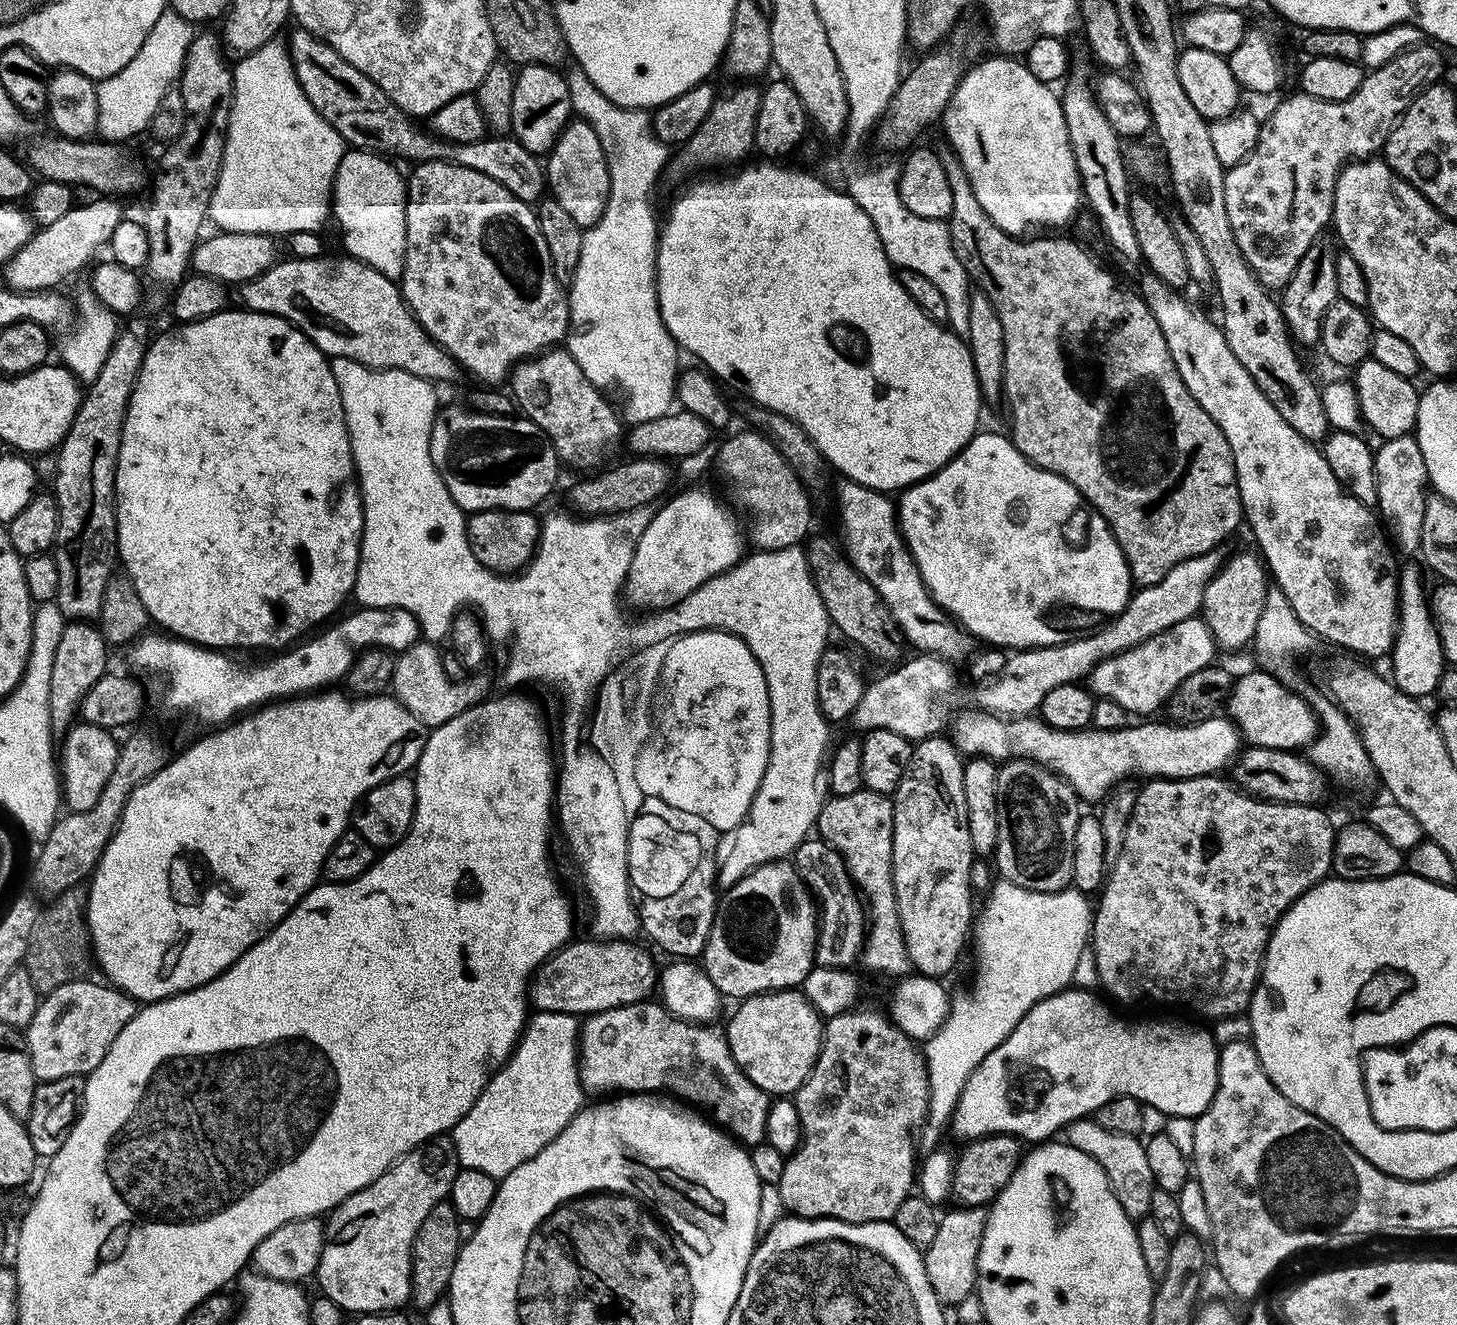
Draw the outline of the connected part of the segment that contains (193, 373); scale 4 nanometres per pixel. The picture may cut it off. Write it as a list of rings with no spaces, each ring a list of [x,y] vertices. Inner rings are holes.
[[[225,310],[225,311],[220,311],[220,312],[218,312],[218,313],[214,313],[214,315],[213,315],[213,316],[208,316],[208,317],[202,317],[202,318],[201,318],[201,319],[200,319],[200,320],[194,320],[194,321],[190,321],[190,322],[188,322],[188,323],[177,323],[177,324],[176,324],[176,325],[175,325],[175,326],[174,326],[174,327],[176,327],[176,328],[172,328],[172,329],[170,329],[170,330],[169,330],[169,332],[164,332],[164,333],[162,333],[162,334],[161,334],[161,336],[160,336],[160,337],[158,337],[158,338],[157,338],[157,340],[156,340],[156,337],[155,337],[155,339],[153,339],[153,340],[152,340],[152,341],[151,341],[151,343],[149,343],[149,346],[148,346],[148,349],[147,349],[147,350],[146,350],[146,354],[145,354],[145,355],[144,355],[144,357],[143,357],[143,358],[142,358],[142,370],[141,370],[141,371],[140,371],[140,373],[139,373],[139,374],[138,374],[138,382],[134,382],[134,394],[130,394],[130,402],[129,402],[129,403],[128,403],[128,409],[127,409],[127,410],[126,410],[126,418],[125,418],[125,419],[124,419],[124,429],[123,429],[123,430],[122,430],[122,442],[121,442],[121,443],[120,443],[120,453],[119,453],[119,454],[118,454],[118,462],[117,462],[117,463],[116,463],[116,550],[117,550],[117,553],[118,553],[118,560],[119,560],[119,563],[120,563],[120,564],[121,564],[121,565],[122,565],[122,568],[123,568],[123,564],[124,564],[124,568],[125,568],[125,569],[124,569],[124,568],[123,568],[123,571],[124,571],[124,572],[125,572],[125,573],[126,573],[126,575],[127,575],[127,577],[128,577],[128,579],[130,579],[130,580],[132,580],[132,581],[133,581],[133,582],[134,582],[134,590],[138,590],[138,598],[142,598],[142,606],[146,606],[146,610],[147,610],[147,611],[148,611],[148,615],[149,615],[149,617],[151,617],[151,619],[152,619],[152,620],[153,620],[153,621],[155,621],[155,623],[156,623],[156,620],[157,620],[157,622],[158,622],[158,623],[160,623],[160,624],[161,624],[161,626],[160,626],[160,625],[159,625],[159,627],[160,627],[160,628],[161,628],[161,629],[163,629],[163,631],[164,631],[164,632],[165,632],[165,633],[168,633],[168,634],[171,634],[171,635],[172,635],[172,636],[173,636],[173,637],[176,637],[176,638],[179,638],[179,639],[181,639],[181,640],[188,640],[188,641],[189,641],[189,642],[190,642],[190,643],[192,643],[192,644],[199,644],[199,645],[200,645],[200,647],[201,647],[201,648],[214,648],[214,649],[217,649],[217,650],[232,650],[232,649],[228,649],[228,648],[276,648],[276,649],[272,649],[272,650],[284,650],[284,649],[287,649],[287,648],[288,648],[288,647],[289,647],[289,646],[292,646],[292,645],[295,645],[295,644],[296,644],[296,643],[297,643],[297,641],[299,641],[299,640],[300,640],[300,639],[301,639],[301,637],[303,637],[303,636],[304,636],[304,635],[305,635],[305,634],[308,634],[308,633],[311,633],[311,632],[312,632],[312,631],[313,631],[313,629],[312,629],[312,630],[311,630],[311,628],[312,628],[312,627],[314,627],[314,626],[315,626],[315,624],[320,624],[320,623],[321,623],[321,624],[320,624],[320,625],[323,625],[323,624],[324,624],[324,623],[325,623],[325,621],[324,621],[324,622],[323,622],[323,620],[324,620],[324,619],[326,619],[326,618],[327,618],[327,616],[328,616],[328,615],[330,615],[330,614],[331,614],[331,612],[332,612],[332,611],[334,611],[334,610],[335,610],[335,608],[336,608],[336,607],[338,607],[338,606],[339,606],[339,604],[340,604],[340,603],[342,603],[342,602],[343,602],[343,600],[344,600],[344,599],[346,599],[346,598],[347,598],[347,596],[348,596],[348,599],[349,599],[349,597],[351,597],[351,596],[352,596],[352,595],[353,595],[353,592],[354,592],[354,589],[355,589],[355,586],[356,586],[356,571],[357,571],[357,570],[358,570],[358,562],[359,562],[359,561],[360,561],[360,539],[361,539],[361,538],[362,538],[362,530],[363,530],[363,529],[364,529],[364,499],[363,499],[363,498],[361,498],[361,497],[360,497],[360,482],[359,482],[359,480],[357,480],[357,478],[356,478],[356,463],[355,463],[355,462],[353,462],[353,461],[352,461],[352,447],[351,447],[351,446],[350,446],[350,438],[349,438],[349,437],[348,437],[348,423],[347,423],[347,422],[346,422],[346,418],[345,418],[345,417],[344,417],[344,411],[343,411],[343,410],[342,410],[342,398],[341,398],[341,397],[340,397],[340,391],[339,391],[339,390],[338,390],[338,382],[334,382],[334,374],[333,374],[333,373],[332,373],[332,366],[331,366],[331,363],[330,363],[330,360],[329,360],[329,357],[327,357],[327,356],[325,356],[325,355],[324,355],[324,353],[322,353],[322,352],[320,352],[320,351],[319,351],[319,350],[318,350],[318,346],[314,346],[314,342],[310,342],[310,338],[306,338],[306,334],[302,334],[302,330],[298,330],[298,329],[297,329],[297,328],[295,328],[295,327],[294,327],[294,326],[293,326],[293,325],[292,325],[292,324],[291,324],[291,323],[290,323],[290,322],[286,322],[286,321],[285,321],[285,320],[283,320],[283,319],[282,319],[282,318],[278,318],[278,317],[277,317],[277,316],[271,316],[271,315],[270,315],[270,314],[262,314],[262,313],[261,313],[261,312],[249,312],[249,311],[247,311],[247,310],[239,310],[239,311],[240,311],[240,312],[232,312],[232,310]]]

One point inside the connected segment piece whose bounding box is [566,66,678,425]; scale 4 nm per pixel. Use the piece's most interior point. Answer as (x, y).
(615, 331)

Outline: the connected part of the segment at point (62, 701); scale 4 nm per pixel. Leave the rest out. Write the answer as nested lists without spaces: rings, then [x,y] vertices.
[[[87,620],[65,623],[62,638],[58,638],[58,650],[54,653],[54,666],[50,670],[48,709],[53,733],[63,734],[72,727],[87,692],[110,672],[108,651],[110,645],[95,623]]]

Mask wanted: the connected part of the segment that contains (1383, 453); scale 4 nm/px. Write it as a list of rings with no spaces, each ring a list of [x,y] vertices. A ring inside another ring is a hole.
[[[1409,434],[1384,441],[1382,450],[1374,454],[1372,469],[1376,475],[1375,507],[1382,517],[1383,527],[1391,543],[1399,551],[1400,548],[1404,552],[1421,551],[1422,518],[1426,509],[1426,489],[1430,481],[1426,470],[1426,458],[1418,446],[1415,435]]]

